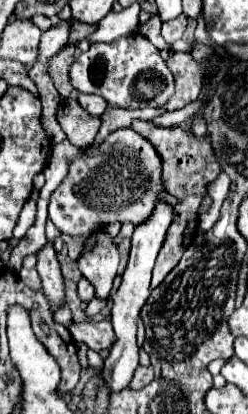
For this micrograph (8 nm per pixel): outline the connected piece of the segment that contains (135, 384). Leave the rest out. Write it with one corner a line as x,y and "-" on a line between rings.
138,365
138,369
134,371
134,377
130,381
130,389
144,389
146,385
150,385
150,381
154,381
154,369

